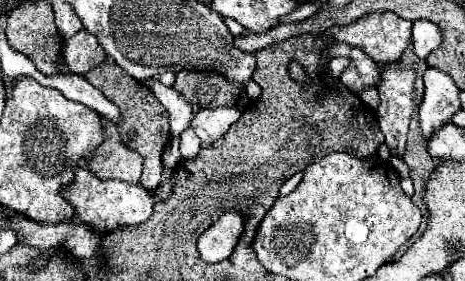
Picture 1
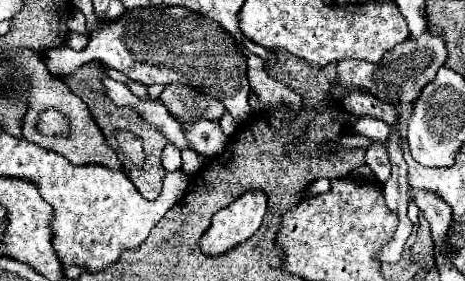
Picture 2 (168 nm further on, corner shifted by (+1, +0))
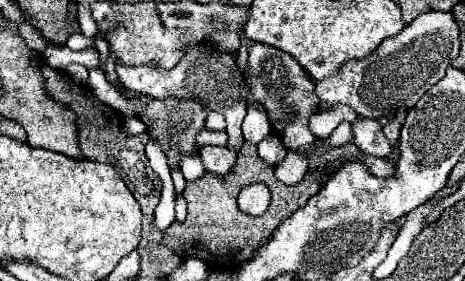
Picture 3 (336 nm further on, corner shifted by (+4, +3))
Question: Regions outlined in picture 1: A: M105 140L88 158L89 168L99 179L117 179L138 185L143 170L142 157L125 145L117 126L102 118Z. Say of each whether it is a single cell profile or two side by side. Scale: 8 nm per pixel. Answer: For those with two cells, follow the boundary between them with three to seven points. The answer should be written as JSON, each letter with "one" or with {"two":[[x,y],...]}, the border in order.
{"A":"one"}

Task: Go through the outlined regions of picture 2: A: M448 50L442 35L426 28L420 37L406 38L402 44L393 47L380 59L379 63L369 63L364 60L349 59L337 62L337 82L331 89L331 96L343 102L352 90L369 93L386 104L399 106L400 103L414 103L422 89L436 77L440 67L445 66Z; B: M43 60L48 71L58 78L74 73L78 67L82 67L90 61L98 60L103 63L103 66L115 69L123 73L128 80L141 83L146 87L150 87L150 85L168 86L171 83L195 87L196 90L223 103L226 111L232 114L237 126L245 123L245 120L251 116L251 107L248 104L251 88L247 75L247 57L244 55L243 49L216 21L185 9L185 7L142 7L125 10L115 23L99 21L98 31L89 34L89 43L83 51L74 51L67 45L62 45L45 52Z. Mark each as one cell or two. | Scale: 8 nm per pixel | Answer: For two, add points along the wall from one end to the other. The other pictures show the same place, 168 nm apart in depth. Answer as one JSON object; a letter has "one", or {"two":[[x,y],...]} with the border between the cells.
{"A":"one","B":"one"}

